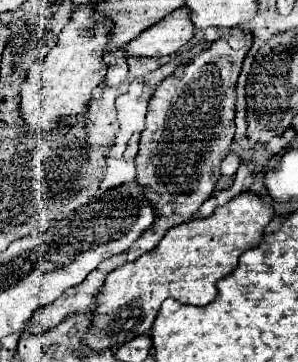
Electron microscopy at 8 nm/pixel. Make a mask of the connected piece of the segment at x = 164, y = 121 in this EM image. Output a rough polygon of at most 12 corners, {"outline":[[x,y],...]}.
{"outline":[[241,28],[157,86],[135,158],[155,220],[127,252],[33,312],[21,334],[87,312],[109,272],[213,194],[233,144]]}

